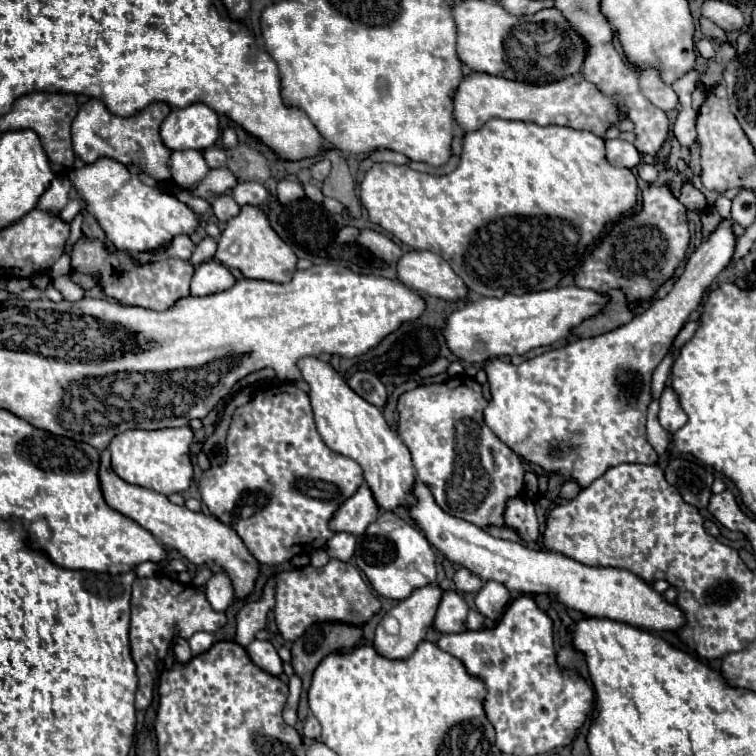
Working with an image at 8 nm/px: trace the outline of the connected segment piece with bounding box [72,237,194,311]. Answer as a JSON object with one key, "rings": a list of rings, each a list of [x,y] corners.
{"rings":[[[80,237],[80,241],[74,245],[72,269],[92,273],[108,297],[114,297],[124,305],[140,305],[154,311],[168,309],[178,297],[190,295],[188,287],[194,275],[194,267],[188,261],[166,259],[158,263],[136,265],[128,253],[116,251],[114,247],[104,247],[100,241],[90,241],[88,237]]]}

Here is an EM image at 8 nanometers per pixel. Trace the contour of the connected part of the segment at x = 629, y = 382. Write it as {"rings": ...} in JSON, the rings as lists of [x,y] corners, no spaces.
{"rings":[[[722,219],[710,239],[690,255],[674,289],[664,299],[654,301],[630,323],[596,337],[572,339],[520,365],[504,363],[500,359],[488,361],[484,369],[488,373],[492,399],[484,409],[484,423],[516,455],[520,455],[528,463],[542,467],[546,473],[564,475],[566,479],[580,483],[582,489],[598,479],[608,467],[620,463],[656,463],[658,455],[646,441],[646,411],[652,403],[652,373],[662,357],[668,353],[676,333],[700,305],[704,291],[728,265],[734,253],[734,245],[736,241],[732,223],[730,219]]]}

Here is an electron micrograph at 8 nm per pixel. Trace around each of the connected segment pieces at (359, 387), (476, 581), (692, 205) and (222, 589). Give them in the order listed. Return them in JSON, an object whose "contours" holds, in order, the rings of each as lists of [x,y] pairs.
{"contours":[[[[356,371],[350,379],[348,379],[350,389],[354,389],[362,399],[366,399],[368,403],[382,407],[386,403],[386,387],[380,383],[380,379],[368,371]]],[[[460,567],[460,569],[456,571],[456,575],[454,575],[454,585],[456,585],[456,589],[462,591],[462,593],[476,593],[478,589],[482,589],[484,581],[482,581],[478,575],[470,573],[466,567]]],[[[684,181],[678,201],[688,209],[688,211],[704,211],[708,207],[708,201],[704,197],[704,193],[692,183],[692,181]]],[[[218,571],[206,583],[206,599],[216,611],[226,611],[226,607],[234,601],[234,587],[226,571]]]]}

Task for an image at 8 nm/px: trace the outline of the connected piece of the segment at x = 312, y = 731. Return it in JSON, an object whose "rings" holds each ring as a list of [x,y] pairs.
{"rings":[[[308,715],[308,719],[302,725],[302,733],[304,733],[304,737],[308,737],[312,741],[318,741],[320,739],[320,723],[316,721],[314,715]]]}

